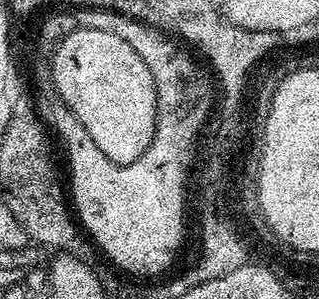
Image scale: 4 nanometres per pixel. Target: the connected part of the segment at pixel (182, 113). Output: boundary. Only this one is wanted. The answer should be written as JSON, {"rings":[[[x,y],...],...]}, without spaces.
{"rings":[[[126,16],[126,36],[130,36],[128,46],[144,58],[148,70],[154,79],[154,85],[158,91],[159,105],[170,104],[170,124],[159,123],[154,132],[154,141],[148,146],[148,150],[136,162],[131,164],[117,164],[92,142],[92,134],[84,130],[82,124],[74,124],[70,120],[72,110],[66,112],[68,106],[60,98],[60,94],[54,88],[54,84],[46,84],[42,80],[42,117],[48,125],[49,131],[55,137],[62,139],[66,147],[66,160],[70,163],[70,176],[68,172],[68,196],[72,201],[76,219],[84,229],[85,235],[96,245],[99,253],[103,252],[112,263],[134,276],[158,276],[174,260],[174,255],[184,246],[185,237],[181,233],[181,202],[183,199],[184,174],[187,169],[188,149],[191,145],[191,137],[194,137],[195,129],[202,121],[206,106],[212,99],[210,84],[206,81],[204,73],[198,69],[195,61],[186,60],[185,56],[171,48],[165,40],[156,35],[158,29],[142,23],[141,20]]]}

